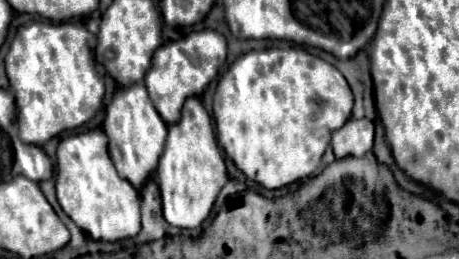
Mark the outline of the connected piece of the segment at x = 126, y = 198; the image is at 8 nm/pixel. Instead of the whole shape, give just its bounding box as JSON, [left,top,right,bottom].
[56,132,141,242]

